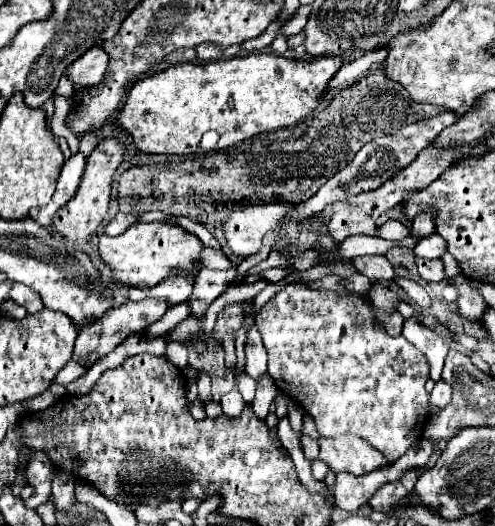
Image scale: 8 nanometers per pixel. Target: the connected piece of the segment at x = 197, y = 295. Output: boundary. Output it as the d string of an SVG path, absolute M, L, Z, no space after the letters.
M201 268L195 276L193 292L189 296L189 308L191 316L203 318L205 310L211 306L215 298L219 298L225 288L235 282L237 270L211 270L211 268Z

